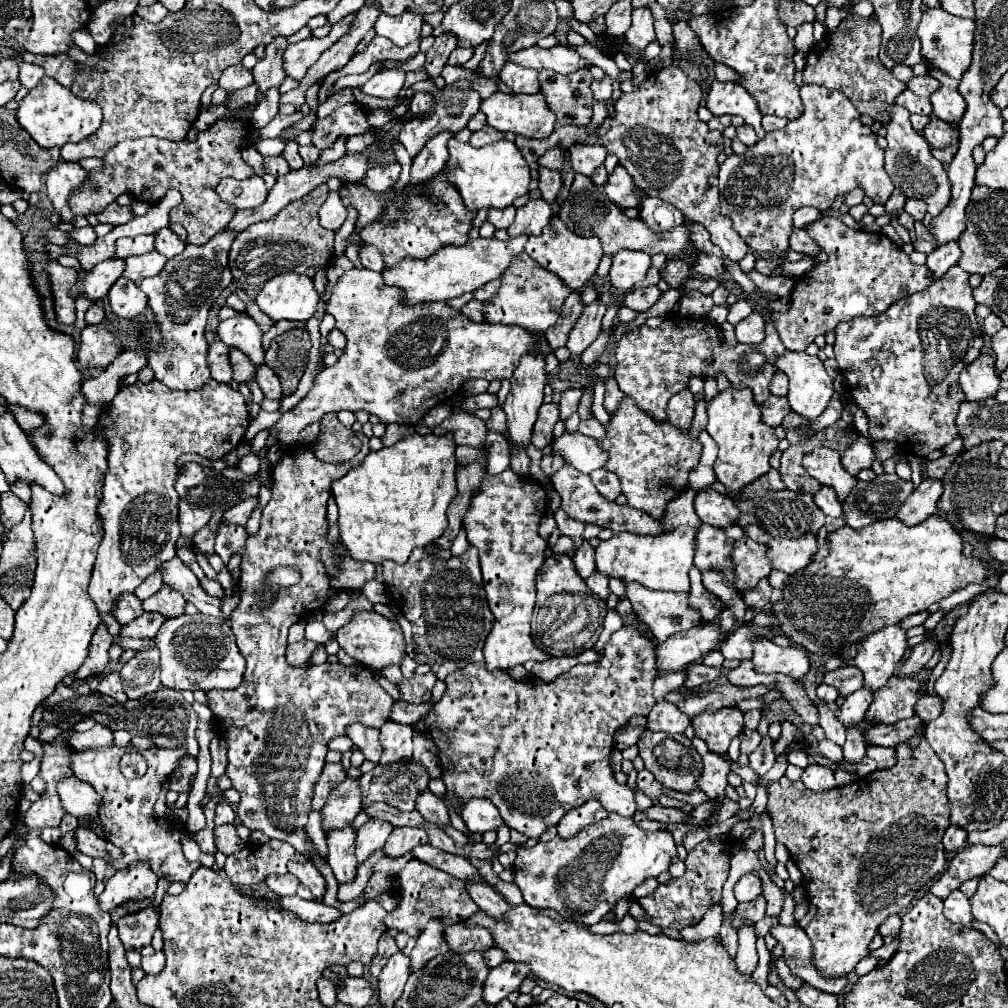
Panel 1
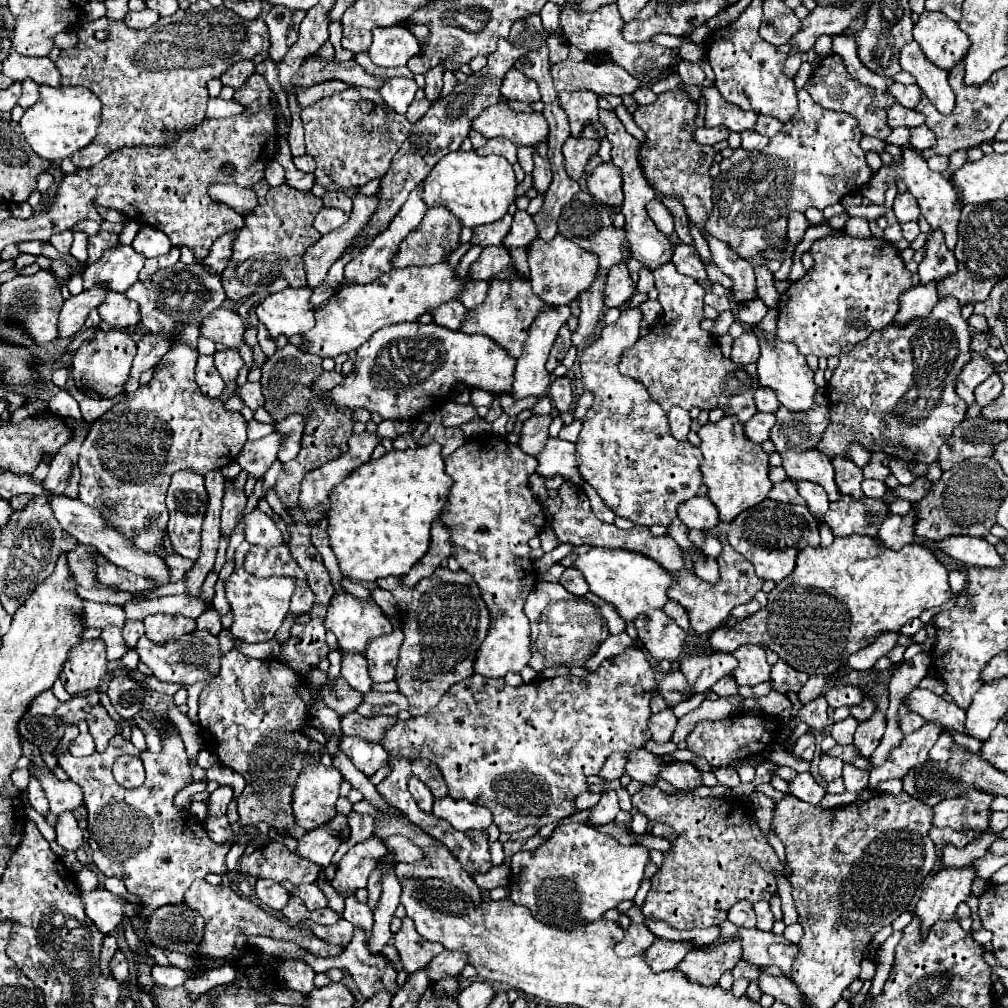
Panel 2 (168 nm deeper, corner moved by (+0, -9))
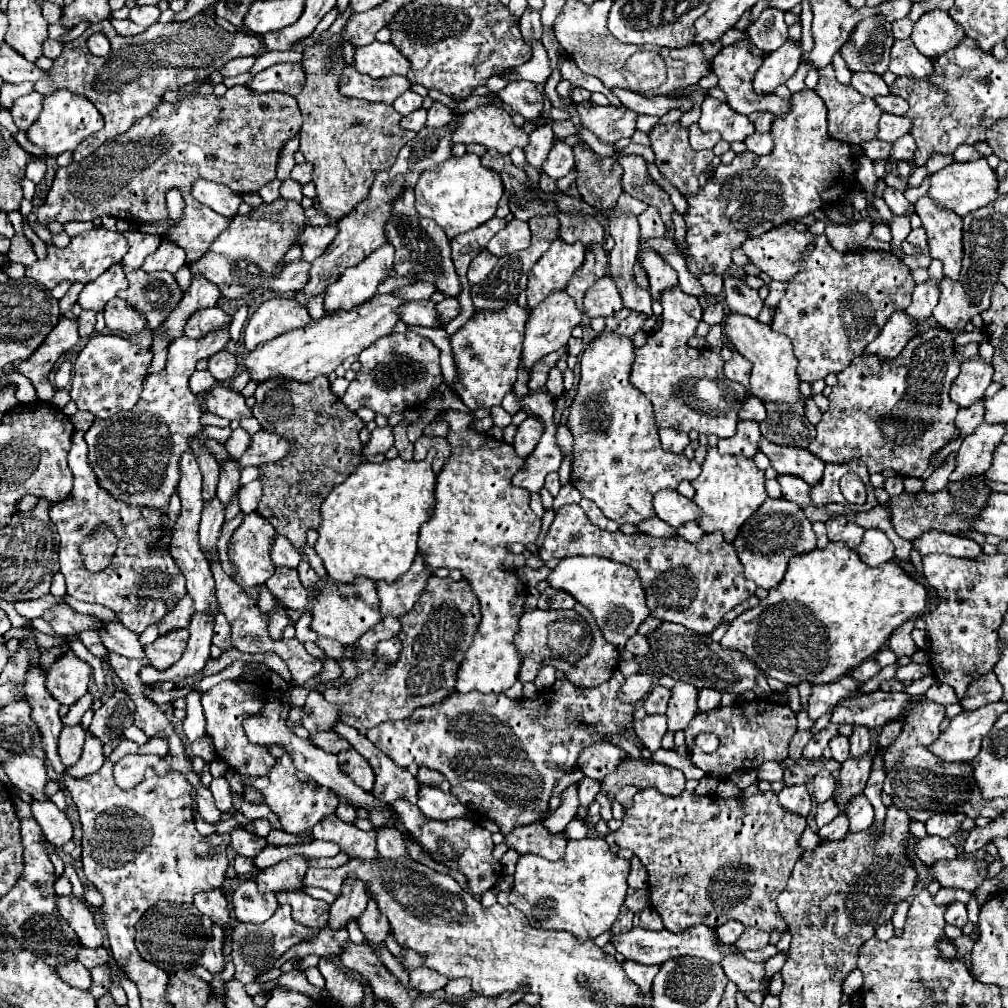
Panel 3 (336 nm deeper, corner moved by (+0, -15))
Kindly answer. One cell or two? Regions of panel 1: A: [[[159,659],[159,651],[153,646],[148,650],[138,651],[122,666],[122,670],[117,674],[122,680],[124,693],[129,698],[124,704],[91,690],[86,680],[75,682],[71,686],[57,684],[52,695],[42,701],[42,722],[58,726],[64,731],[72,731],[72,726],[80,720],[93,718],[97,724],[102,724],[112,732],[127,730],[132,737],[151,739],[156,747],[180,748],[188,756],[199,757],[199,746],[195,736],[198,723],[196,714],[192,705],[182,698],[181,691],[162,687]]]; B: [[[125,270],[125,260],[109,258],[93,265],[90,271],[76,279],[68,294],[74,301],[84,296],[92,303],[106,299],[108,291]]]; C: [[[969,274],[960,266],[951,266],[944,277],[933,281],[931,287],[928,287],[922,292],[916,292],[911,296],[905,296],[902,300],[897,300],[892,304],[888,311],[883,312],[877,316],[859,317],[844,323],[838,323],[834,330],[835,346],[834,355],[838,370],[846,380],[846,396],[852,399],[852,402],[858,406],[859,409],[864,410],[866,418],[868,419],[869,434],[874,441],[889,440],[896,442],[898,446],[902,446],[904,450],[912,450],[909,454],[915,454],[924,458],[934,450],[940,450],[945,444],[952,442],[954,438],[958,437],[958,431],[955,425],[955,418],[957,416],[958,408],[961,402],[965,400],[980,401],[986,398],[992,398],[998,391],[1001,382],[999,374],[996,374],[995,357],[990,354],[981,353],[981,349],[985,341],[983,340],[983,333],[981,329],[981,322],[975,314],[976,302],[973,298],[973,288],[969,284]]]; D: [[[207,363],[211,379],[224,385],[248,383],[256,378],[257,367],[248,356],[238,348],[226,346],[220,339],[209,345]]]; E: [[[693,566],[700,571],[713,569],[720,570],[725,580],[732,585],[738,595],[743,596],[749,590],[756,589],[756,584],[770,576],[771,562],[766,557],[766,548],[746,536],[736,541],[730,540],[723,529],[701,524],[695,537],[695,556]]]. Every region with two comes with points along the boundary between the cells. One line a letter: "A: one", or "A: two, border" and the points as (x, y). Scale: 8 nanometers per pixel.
A: two, border (161, 687), (137, 699), (129, 699)
B: one
C: two, border (981, 353), (968, 363), (959, 372), (957, 377), (957, 382), (965, 398)
D: two, border (229, 347), (227, 349), (227, 356), (233, 381)
E: two, border (734, 541), (730, 552), (732, 574), (734, 576), (732, 584)

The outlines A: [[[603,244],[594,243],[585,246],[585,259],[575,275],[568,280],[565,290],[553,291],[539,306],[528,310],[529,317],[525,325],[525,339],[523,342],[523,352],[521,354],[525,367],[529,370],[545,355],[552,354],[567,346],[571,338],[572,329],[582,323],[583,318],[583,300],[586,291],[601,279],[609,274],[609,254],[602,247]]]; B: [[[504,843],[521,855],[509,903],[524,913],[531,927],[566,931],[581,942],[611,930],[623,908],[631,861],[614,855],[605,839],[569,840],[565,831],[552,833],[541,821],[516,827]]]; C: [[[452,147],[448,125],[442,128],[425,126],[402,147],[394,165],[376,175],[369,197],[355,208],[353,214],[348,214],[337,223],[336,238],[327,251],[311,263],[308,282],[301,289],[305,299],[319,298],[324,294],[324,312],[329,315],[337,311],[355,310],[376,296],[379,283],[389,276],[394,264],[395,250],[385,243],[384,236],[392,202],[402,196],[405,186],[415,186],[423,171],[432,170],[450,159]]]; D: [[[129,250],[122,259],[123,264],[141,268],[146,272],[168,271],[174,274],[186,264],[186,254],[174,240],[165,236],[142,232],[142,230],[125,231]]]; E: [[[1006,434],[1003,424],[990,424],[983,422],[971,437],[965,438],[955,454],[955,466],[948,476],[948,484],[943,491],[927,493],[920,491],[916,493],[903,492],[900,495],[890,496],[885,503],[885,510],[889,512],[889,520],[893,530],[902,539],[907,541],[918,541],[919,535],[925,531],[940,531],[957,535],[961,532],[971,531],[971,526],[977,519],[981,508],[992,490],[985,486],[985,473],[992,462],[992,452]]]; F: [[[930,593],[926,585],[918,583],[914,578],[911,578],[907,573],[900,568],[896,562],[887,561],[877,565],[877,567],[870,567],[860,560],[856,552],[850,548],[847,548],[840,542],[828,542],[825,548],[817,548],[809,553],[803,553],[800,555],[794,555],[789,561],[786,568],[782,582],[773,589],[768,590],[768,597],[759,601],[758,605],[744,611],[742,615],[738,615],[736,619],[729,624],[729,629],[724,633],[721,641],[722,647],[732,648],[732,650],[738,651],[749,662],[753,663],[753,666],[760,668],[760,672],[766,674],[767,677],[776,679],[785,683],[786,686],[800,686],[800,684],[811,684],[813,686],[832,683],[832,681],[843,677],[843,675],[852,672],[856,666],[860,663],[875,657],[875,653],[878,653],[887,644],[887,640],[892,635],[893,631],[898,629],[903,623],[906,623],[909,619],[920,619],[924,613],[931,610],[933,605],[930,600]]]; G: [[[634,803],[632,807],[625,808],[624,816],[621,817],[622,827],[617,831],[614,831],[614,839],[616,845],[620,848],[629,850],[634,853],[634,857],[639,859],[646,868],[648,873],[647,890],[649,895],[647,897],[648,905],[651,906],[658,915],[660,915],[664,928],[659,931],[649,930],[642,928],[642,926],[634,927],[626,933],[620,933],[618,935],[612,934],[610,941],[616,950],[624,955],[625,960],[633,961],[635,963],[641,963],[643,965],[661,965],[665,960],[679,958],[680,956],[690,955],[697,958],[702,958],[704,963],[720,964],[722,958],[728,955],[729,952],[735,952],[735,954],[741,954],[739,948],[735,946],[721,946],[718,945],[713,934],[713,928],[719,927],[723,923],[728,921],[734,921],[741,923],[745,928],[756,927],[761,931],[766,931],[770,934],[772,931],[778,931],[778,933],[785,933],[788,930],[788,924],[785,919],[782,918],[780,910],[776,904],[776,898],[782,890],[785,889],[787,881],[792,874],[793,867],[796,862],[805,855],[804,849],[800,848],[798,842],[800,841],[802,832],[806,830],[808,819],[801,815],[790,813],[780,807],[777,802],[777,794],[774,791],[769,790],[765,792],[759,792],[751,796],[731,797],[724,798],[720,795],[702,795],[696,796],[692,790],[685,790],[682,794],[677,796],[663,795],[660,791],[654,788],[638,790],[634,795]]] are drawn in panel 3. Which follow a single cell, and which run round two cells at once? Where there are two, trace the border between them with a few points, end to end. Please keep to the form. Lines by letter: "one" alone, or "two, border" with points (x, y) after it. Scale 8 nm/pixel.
A: two, border (565, 289), (572, 300), (582, 311)
B: two, border (568, 839), (563, 856), (557, 860), (549, 860), (538, 854), (531, 853), (521, 856)
C: two, border (385, 244), (376, 248), (355, 265), (350, 266), (325, 290), (324, 294)
D: two, border (162, 236), (157, 247), (143, 260), (141, 267)
E: two, border (984, 476), (966, 477), (961, 481), (950, 481), (948, 483)
F: one
G: two, border (662, 928), (676, 933), (695, 925), (705, 925), (712, 928)

